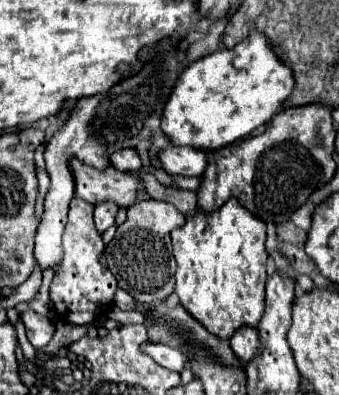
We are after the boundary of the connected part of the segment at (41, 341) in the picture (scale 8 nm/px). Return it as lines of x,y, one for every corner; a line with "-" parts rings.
33,310
23,312
23,322
27,328
27,338
37,350
45,348
55,334
55,324
47,316
39,316

